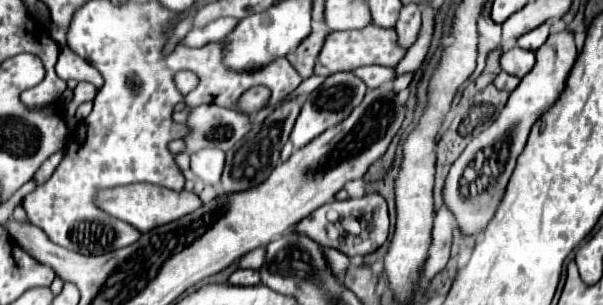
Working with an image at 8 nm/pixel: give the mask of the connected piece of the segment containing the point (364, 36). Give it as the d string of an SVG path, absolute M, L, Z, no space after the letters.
M370 24L362 30L334 30L326 36L324 50L320 50L320 56L316 58L314 74L316 76L328 76L336 70L354 70L360 66L380 64L380 66L396 66L404 58L406 50L398 44L398 34L394 28L382 28L376 24Z

